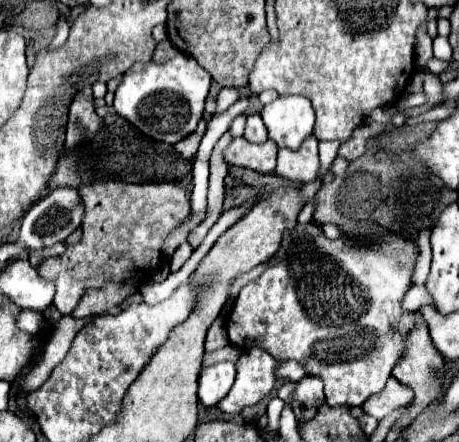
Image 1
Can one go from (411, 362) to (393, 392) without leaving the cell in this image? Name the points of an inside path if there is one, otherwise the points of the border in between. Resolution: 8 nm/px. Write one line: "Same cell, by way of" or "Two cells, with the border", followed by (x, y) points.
Two cells, with the border (392, 376), (396, 381), (406, 385), (406, 387), (409, 387), (414, 392), (415, 397), (412, 404), (405, 408)

